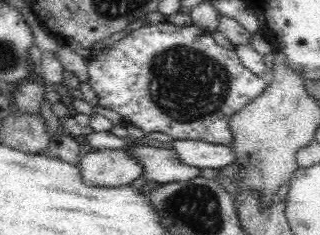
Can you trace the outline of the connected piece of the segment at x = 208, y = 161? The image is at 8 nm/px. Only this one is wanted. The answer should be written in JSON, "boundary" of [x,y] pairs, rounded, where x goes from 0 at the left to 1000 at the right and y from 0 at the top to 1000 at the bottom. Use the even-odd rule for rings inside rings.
{"boundary":[[[538,591],[534,630],[550,643],[550,668],[566,689],[584,694],[591,706],[625,715],[681,715],[706,711],[719,689],[731,685],[725,634],[700,613],[666,613],[616,591]]]}

